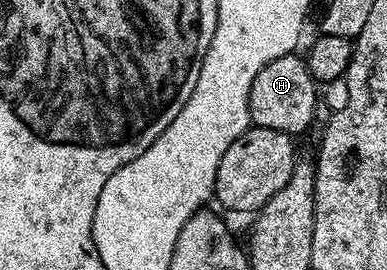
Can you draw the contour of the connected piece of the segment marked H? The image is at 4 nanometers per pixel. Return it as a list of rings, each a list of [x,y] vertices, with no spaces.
[[[291,53],[276,57],[276,61],[268,61],[268,65],[264,65],[260,73],[256,73],[256,81],[252,81],[252,89],[248,93],[251,124],[298,137],[301,131],[309,129],[310,122],[314,119],[314,110],[318,107],[317,89],[319,90],[310,73],[310,66],[301,54],[298,56],[298,53]]]

